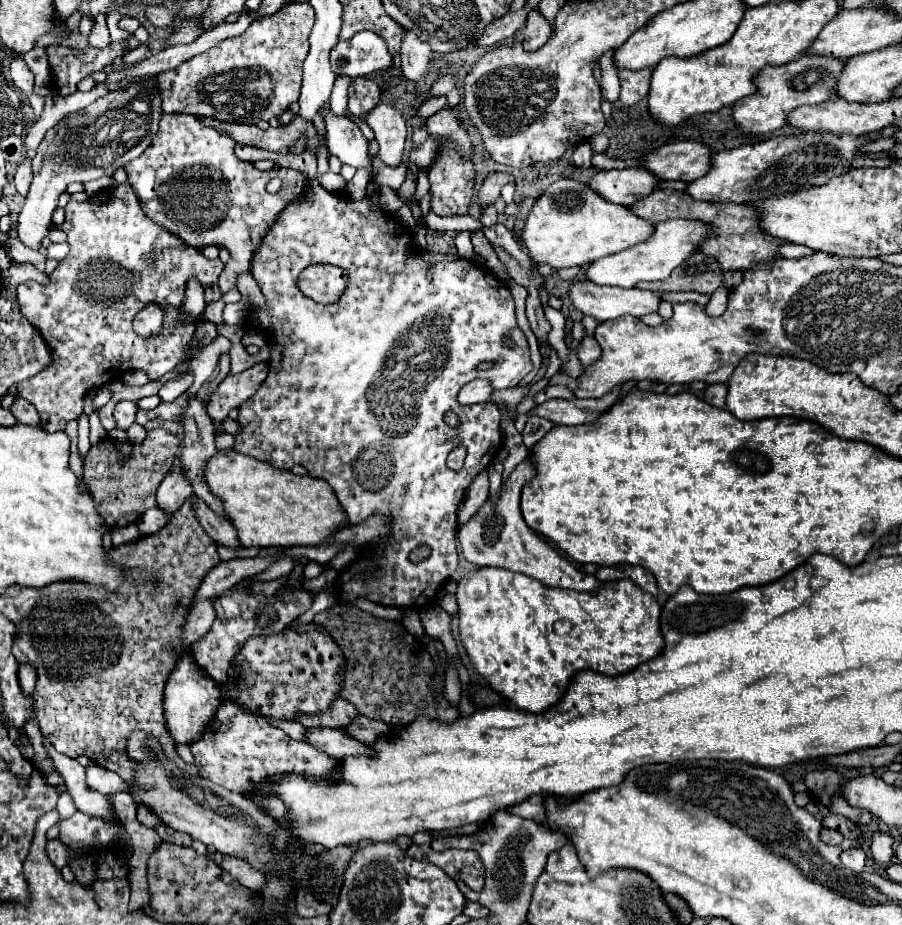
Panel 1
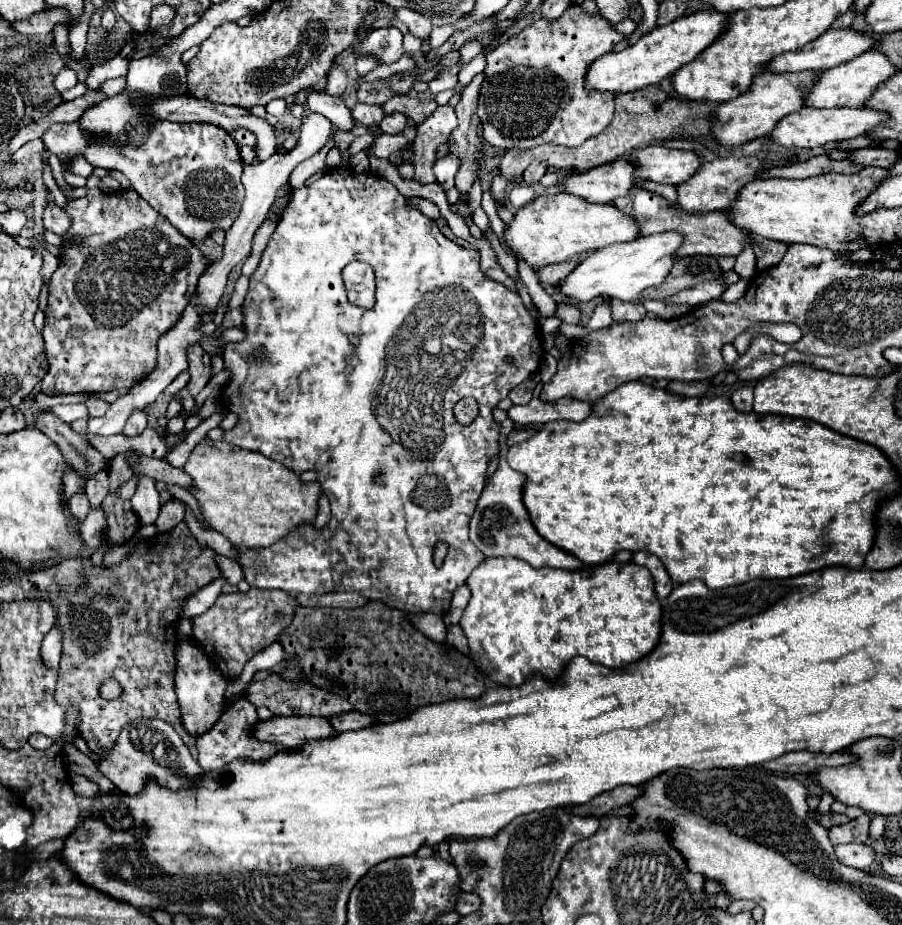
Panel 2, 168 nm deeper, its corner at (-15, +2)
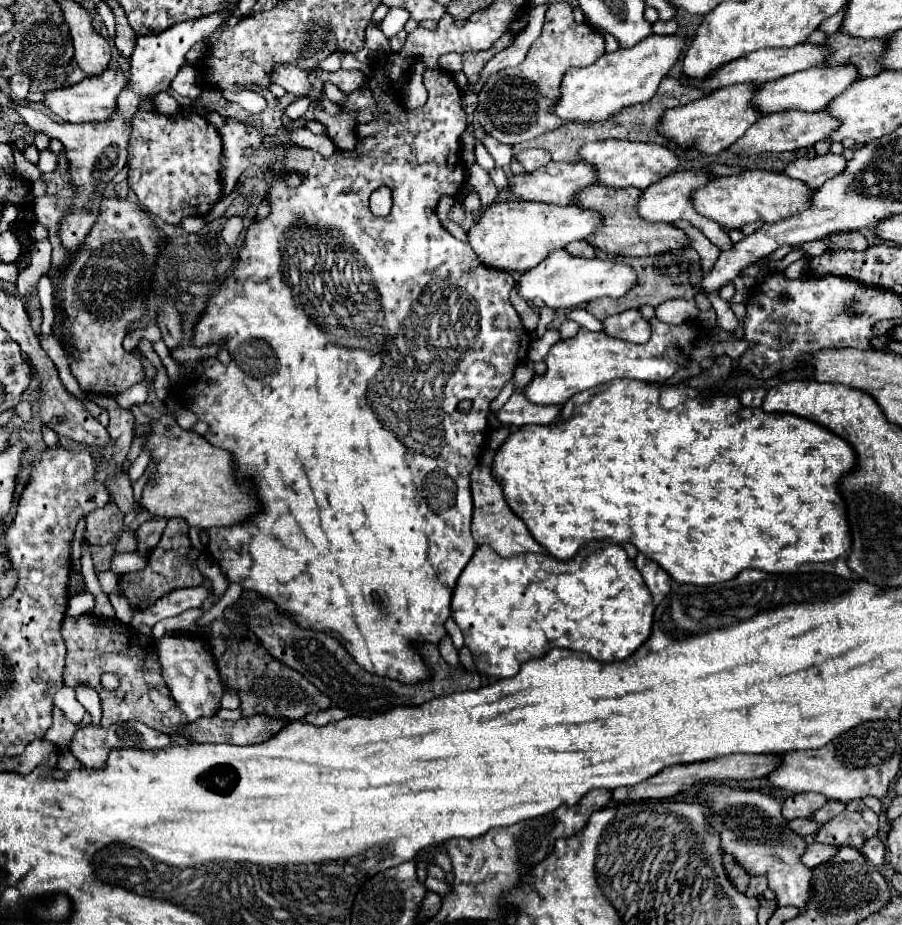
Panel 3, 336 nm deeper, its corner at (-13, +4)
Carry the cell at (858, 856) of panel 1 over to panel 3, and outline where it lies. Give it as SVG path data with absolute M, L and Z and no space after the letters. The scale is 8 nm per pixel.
M813 841L805 849L805 853L801 857L801 863L805 863L807 867L817 867L817 865L825 863L827 859L831 859L835 855L835 851L837 851L837 847L833 847L833 845L823 845L823 843Z

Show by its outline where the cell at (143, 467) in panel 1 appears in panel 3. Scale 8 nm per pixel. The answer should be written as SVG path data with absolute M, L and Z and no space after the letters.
M105 505L103 509L91 511L87 515L87 525L83 531L83 539L87 545L107 545L115 537L119 537L123 529L123 513L117 505Z

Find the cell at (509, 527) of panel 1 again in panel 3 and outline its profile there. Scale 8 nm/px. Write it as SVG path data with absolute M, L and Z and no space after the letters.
M477 465L471 475L471 491L473 491L473 521L471 521L471 533L477 545L489 545L493 551L497 551L501 557L511 557L515 553L543 553L537 543L533 543L533 537L529 531L525 531L525 523L509 511L501 485L495 483L489 467Z

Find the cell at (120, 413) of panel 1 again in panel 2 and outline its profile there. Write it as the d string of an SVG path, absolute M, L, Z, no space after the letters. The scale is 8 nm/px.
M135 409L129 419L127 419L127 425L125 425L125 433L129 437L135 437L139 435L143 429L147 427L147 413L143 409Z

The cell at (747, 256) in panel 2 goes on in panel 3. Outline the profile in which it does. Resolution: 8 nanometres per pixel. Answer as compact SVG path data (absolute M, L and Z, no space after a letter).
M679 171L679 173L673 173L673 175L667 175L665 179L661 179L661 183L653 183L653 187L647 187L639 201L637 201L637 215L645 221L651 221L651 223L675 223L679 219L685 219L689 221L691 225L695 225L699 231L703 231L703 235L715 243L719 249L731 249L731 239L727 235L727 231L721 231L721 227L713 221L709 221L707 217L701 217L695 209L693 209L693 203L691 203L691 191L705 185L709 181L709 177L705 173L693 173L693 171Z

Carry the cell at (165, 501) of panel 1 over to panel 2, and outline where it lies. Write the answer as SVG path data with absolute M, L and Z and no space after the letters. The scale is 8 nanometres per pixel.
M171 497L169 501L165 501L163 507L161 507L161 513L159 513L159 519L155 521L157 529L159 531L169 531L177 523L181 523L183 517L185 517L185 507L187 505L181 499L177 499L177 497Z

